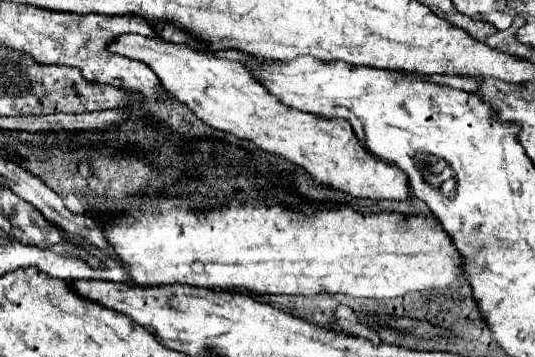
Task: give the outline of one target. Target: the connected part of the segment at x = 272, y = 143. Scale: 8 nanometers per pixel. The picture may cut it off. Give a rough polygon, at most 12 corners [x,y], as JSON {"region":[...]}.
{"region":[[119,36],[207,126],[353,198],[411,204],[343,118],[285,106],[243,64]]}

